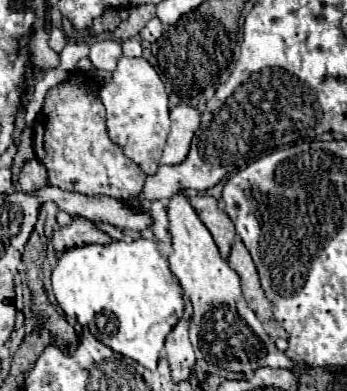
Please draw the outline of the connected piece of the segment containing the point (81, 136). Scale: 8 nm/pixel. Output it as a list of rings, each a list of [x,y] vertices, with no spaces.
[[[71,73],[65,81],[47,91],[43,111],[33,125],[35,157],[45,165],[51,185],[57,185],[59,189],[83,195],[107,195],[121,199],[135,209],[145,209],[139,199],[145,173],[109,139],[105,107],[97,97],[97,87],[99,85],[91,77]]]

